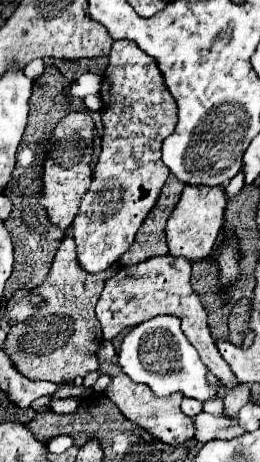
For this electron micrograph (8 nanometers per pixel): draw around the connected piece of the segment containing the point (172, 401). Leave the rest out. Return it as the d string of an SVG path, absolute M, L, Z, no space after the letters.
M123 373L115 375L111 385L105 389L107 397L111 397L111 401L115 405L119 405L119 411L133 423L137 423L139 427L143 427L147 433L151 433L155 439L167 443L167 445L181 445L189 439L195 437L195 427L193 427L193 419L183 415L181 411L181 393L173 393L169 397L157 397L155 393L151 393L149 387L145 385L137 385L131 383L129 377L125 377Z

